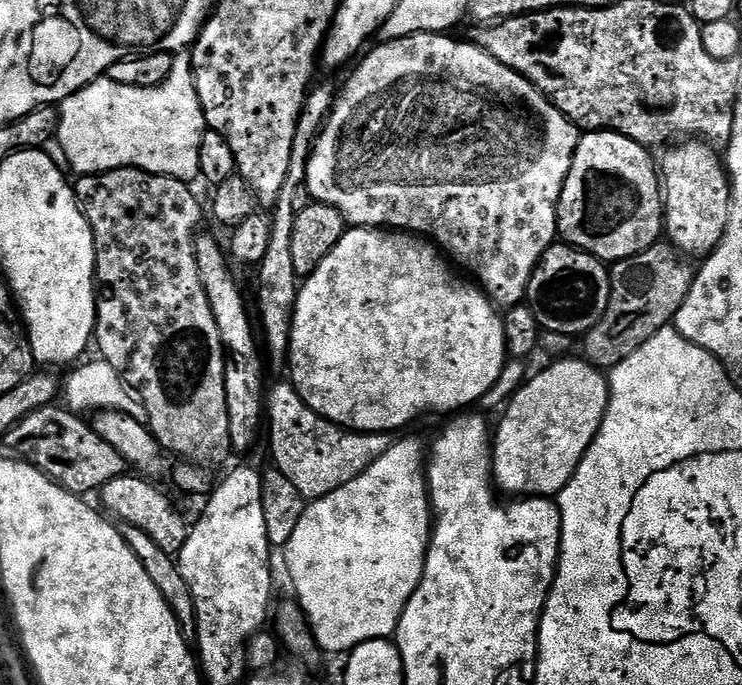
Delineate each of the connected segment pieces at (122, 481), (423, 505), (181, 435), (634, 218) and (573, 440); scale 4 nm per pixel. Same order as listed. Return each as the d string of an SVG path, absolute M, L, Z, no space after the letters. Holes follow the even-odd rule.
M125 474L106 482L104 487L98 493L98 499L101 500L103 511L109 517L115 518L120 524L129 524L138 526L142 534L154 538L155 544L166 554L172 557L179 557L182 546L186 546L188 537L189 521L184 521L182 513L176 509L175 504L164 494L160 488L155 488L148 480L143 480L143 475ZM117 516L117 517L116 517Z
M397 439L390 446L388 452L375 460L364 473L358 474L352 481L338 486L332 493L326 494L320 500L313 500L307 505L305 512L298 520L298 526L295 527L294 534L290 535L288 545L283 549L282 554L284 554L285 562L288 563L288 576L292 579L293 590L296 591L294 593L295 599L298 601L301 610L308 616L308 625L312 628L317 648L325 653L341 652L341 654L347 654L362 642L386 640L395 637L396 627L399 626L402 614L406 610L414 590L420 584L420 579L424 573L433 527L434 513L428 495L428 477L426 475L426 444L423 444L420 440Z
M115 168L109 172L95 172L92 176L80 176L74 184L76 201L92 231L96 247L96 330L95 347L100 347L99 359L106 361L119 374L124 383L138 397L144 408L143 419L146 421L153 438L160 443L165 453L173 452L181 461L201 466L220 464L230 453L228 442L228 415L226 414L226 382L224 381L224 347L218 334L218 324L214 322L214 310L206 298L202 278L198 274L196 261L196 237L200 219L206 212L200 209L196 196L185 181L173 176L159 176L153 172L144 172L141 168Z
M585 131L581 135L556 207L556 227L563 243L605 262L625 260L657 244L664 232L664 198L657 161L652 161L648 152L651 151L645 145L617 132Z
M583 358L577 360L560 360L557 364L552 364L549 368L541 370L537 376L529 375L525 379L524 384L520 387L512 399L508 401L506 407L503 409L502 415L504 417L500 420L500 425L495 425L494 428L494 443L492 445L492 478L495 487L501 493L509 492L509 497L512 498L556 498L559 497L560 491L566 486L566 482L570 482L570 478L574 478L574 474L578 470L578 466L582 462L582 458L586 454L586 450L594 442L594 438L598 434L598 430L604 421L604 415L608 409L608 376L599 368L589 364Z

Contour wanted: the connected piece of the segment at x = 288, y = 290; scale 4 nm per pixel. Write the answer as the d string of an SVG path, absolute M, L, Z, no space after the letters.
M328 84L322 85L321 88L313 87L309 91L304 108L300 111L298 126L294 134L290 170L286 174L286 182L270 212L272 233L270 234L270 246L266 246L266 258L262 258L262 262L258 266L260 301L257 302L256 308L260 311L260 326L258 322L258 328L260 332L264 331L262 344L266 353L266 362L271 371L287 367L288 355L292 346L292 315L296 312L296 296L300 293L302 283L301 277L297 276L294 270L290 247L290 234L294 234L294 218L296 217L293 207L290 206L292 193L293 189L305 184L308 156L312 153L312 145L316 143L316 137L320 135L320 129L324 127L324 121L328 119L328 114L332 111L336 97L337 93L334 88L332 92L332 88Z

